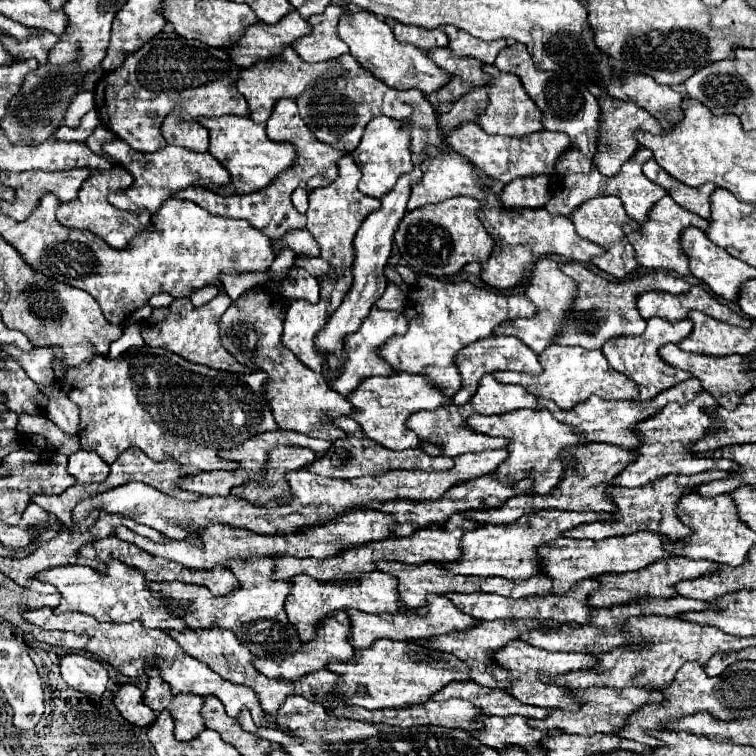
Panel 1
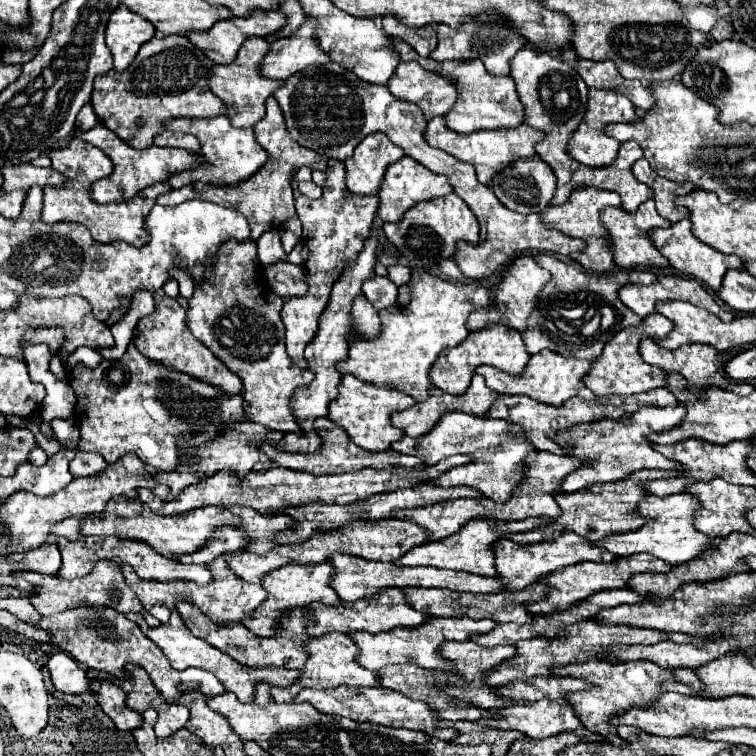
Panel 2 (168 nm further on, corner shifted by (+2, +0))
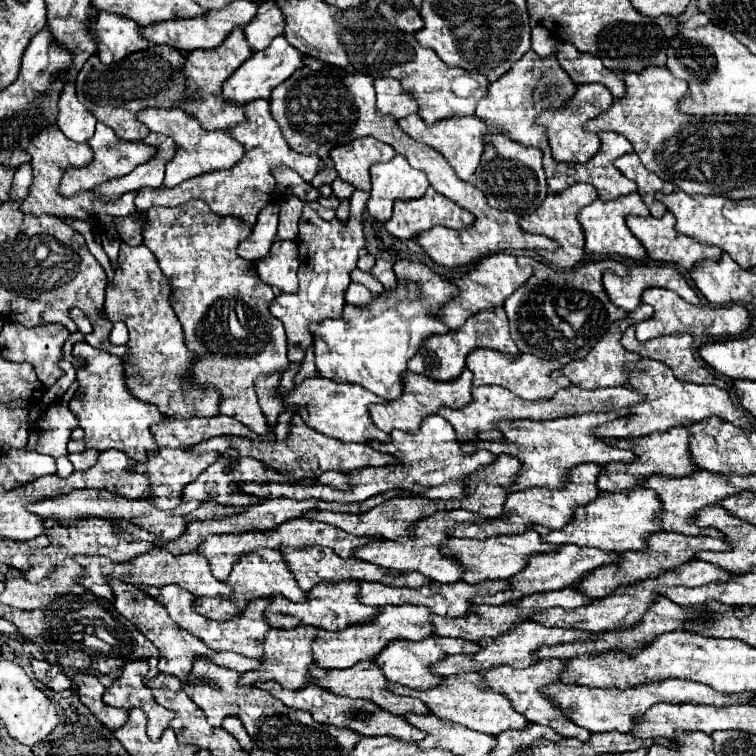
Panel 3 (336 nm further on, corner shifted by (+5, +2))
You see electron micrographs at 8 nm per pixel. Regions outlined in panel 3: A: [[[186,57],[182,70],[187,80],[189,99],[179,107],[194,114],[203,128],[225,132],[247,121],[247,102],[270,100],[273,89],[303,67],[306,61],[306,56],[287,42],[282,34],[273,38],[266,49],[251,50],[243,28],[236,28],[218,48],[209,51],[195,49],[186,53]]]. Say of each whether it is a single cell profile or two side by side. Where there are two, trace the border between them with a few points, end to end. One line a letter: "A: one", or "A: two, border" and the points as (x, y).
A: two, border (254, 51), (222, 85), (222, 92), (227, 97), (245, 104)

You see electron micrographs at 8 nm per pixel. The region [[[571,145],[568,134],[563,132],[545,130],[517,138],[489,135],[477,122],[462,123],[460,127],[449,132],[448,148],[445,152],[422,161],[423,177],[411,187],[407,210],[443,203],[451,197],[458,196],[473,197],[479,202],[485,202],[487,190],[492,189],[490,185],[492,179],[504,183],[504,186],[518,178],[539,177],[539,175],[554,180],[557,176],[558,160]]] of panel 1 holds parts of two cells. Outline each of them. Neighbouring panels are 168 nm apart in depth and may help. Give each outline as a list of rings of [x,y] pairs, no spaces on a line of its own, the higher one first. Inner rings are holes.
[[[477,122],[462,123],[460,127],[449,132],[447,138],[448,149],[463,155],[482,174],[504,183],[504,186],[518,178],[539,177],[539,175],[556,179],[558,160],[571,145],[568,134],[563,132],[545,130],[519,138],[489,135]]]
[[[446,148],[438,156],[424,159],[421,163],[423,177],[411,187],[410,200],[407,210],[413,210],[424,205],[438,204],[451,199],[451,197],[468,196],[485,202],[487,190],[492,189],[491,177],[484,175],[469,163],[468,159],[459,155],[456,151]]]

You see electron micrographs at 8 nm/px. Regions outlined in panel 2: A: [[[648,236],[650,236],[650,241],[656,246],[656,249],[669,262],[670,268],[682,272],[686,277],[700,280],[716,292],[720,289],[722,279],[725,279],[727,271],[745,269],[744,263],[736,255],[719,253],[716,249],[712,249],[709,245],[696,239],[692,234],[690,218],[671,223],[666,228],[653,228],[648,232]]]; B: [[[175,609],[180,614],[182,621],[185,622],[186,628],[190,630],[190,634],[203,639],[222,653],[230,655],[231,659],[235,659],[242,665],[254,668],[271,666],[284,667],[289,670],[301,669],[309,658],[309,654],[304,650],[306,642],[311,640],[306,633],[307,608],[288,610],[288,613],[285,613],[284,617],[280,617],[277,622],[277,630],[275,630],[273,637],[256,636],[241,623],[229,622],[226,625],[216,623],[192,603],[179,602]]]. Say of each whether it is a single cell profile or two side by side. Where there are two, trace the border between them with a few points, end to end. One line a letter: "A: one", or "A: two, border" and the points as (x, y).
A: one
B: one

